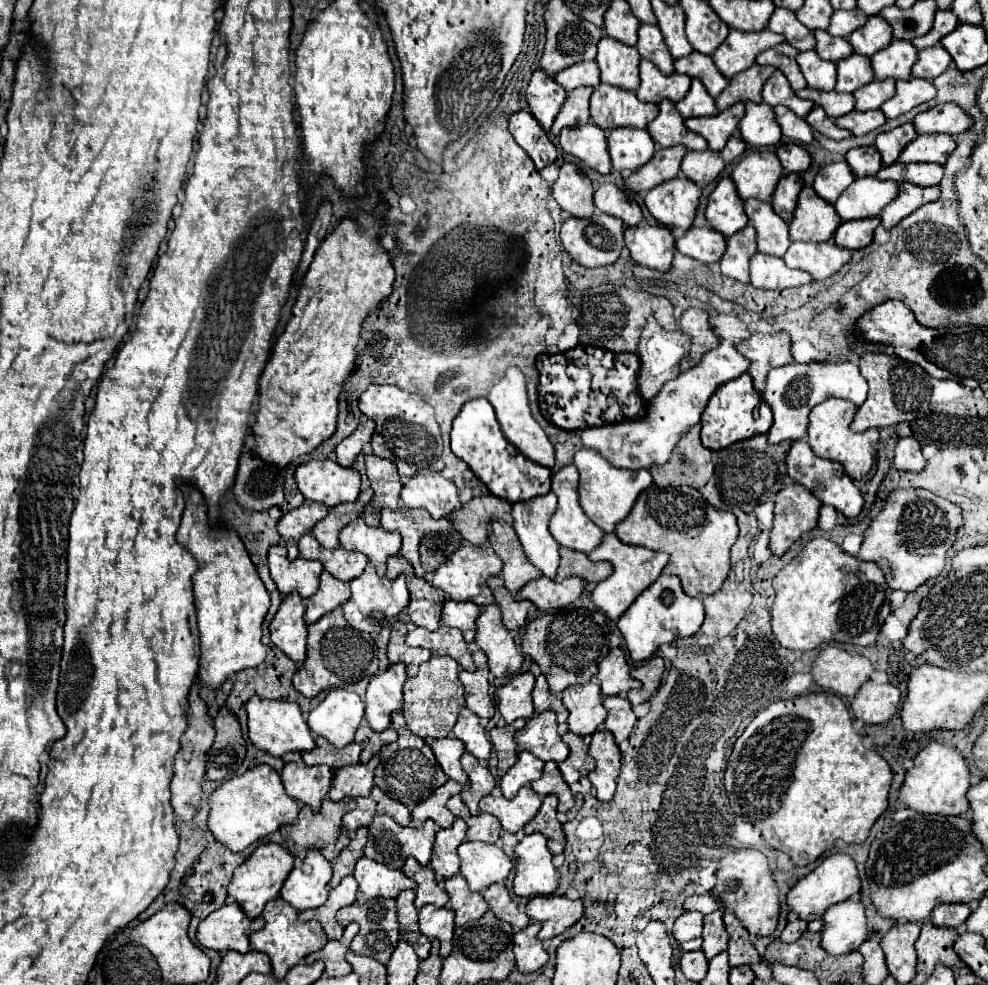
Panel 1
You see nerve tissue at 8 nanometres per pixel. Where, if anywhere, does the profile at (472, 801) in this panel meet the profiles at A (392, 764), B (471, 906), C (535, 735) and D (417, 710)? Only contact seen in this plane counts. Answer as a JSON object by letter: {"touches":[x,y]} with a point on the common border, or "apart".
{"A":"apart","B":"apart","C":"apart","D":"apart"}

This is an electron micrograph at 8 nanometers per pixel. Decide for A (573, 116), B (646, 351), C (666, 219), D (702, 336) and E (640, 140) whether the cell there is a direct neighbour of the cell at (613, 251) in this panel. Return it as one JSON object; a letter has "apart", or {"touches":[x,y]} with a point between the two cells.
{"A":"apart","B":"apart","C":"apart","D":"apart","E":"apart"}

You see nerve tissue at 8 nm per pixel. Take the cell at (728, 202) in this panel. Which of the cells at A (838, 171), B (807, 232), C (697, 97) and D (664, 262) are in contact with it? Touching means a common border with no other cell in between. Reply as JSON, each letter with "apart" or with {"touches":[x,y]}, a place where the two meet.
{"A":"apart","B":"apart","C":"apart","D":"apart"}

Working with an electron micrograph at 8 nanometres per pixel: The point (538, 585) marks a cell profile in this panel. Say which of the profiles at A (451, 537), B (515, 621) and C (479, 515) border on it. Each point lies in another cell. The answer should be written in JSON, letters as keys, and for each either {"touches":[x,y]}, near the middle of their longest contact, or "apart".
{"A":"apart","B":{"touches":[523,599]},"C":"apart"}

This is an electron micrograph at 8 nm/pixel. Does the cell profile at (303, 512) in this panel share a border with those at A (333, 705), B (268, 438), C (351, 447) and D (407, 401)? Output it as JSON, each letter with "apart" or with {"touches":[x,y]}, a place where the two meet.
{"A":"apart","B":"apart","C":"apart","D":"apart"}

